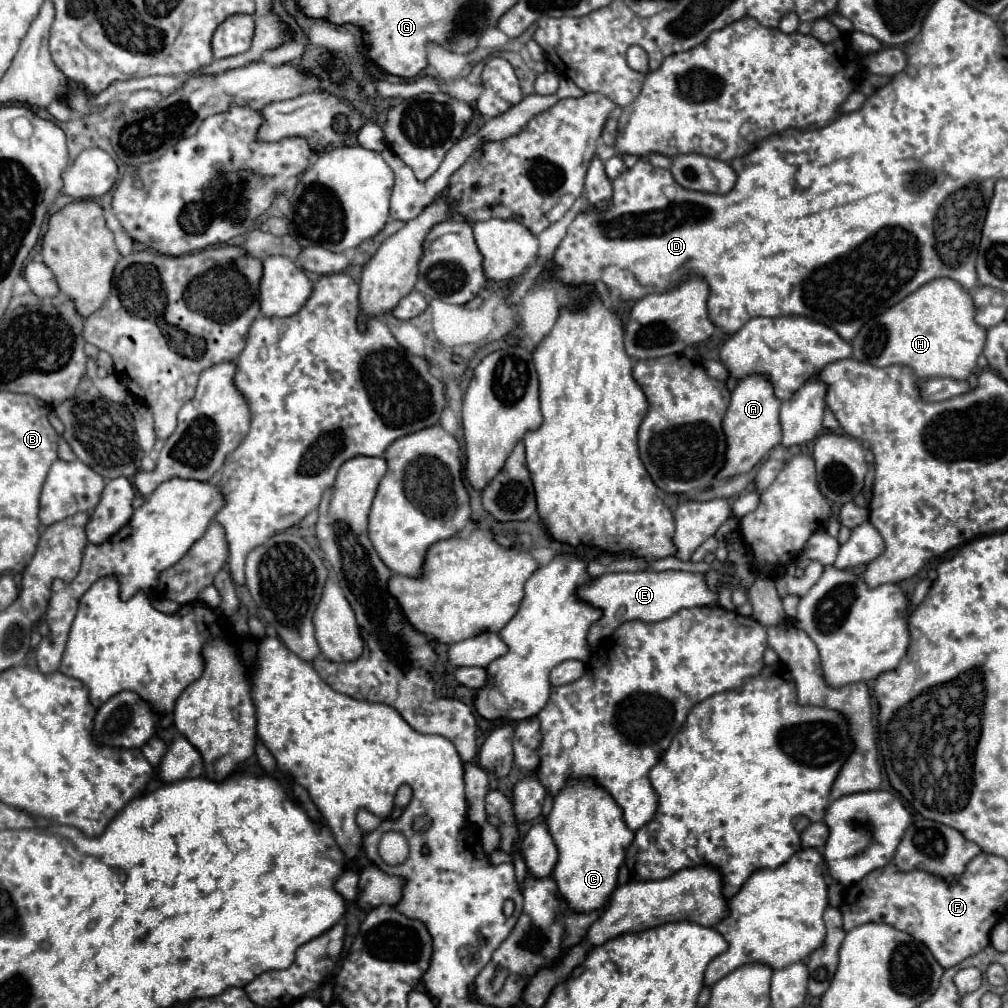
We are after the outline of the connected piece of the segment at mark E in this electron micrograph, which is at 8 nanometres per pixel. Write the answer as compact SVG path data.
M638 571L638 573L606 573L596 577L590 585L578 589L580 599L590 601L594 607L602 609L604 615L588 631L590 647L596 647L602 639L610 637L614 629L620 627L620 607L622 623L640 619L640 621L662 621L672 617L680 609L706 607L718 603L718 589L710 589L706 575L688 573L688 571Z

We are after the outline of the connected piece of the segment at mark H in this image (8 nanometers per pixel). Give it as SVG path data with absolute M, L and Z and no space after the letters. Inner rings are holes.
M938 277L868 321L850 345L858 361L874 367L908 365L920 379L968 379L986 343L986 329L974 321L974 315L976 307L970 293L956 281Z

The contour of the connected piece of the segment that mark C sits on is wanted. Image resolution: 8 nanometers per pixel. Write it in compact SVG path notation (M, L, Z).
M568 779L566 787L554 797L554 807L546 823L558 847L558 863L552 875L560 895L574 911L588 913L602 907L616 889L618 869L626 847L634 839L634 831L624 823L620 805L594 779Z

